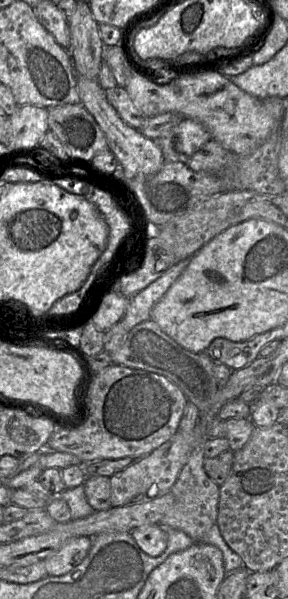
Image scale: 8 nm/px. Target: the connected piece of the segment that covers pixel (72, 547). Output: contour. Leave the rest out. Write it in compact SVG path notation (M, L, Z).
M76 537L68 541L57 553L45 560L48 576L61 576L79 565L88 555L91 537Z

